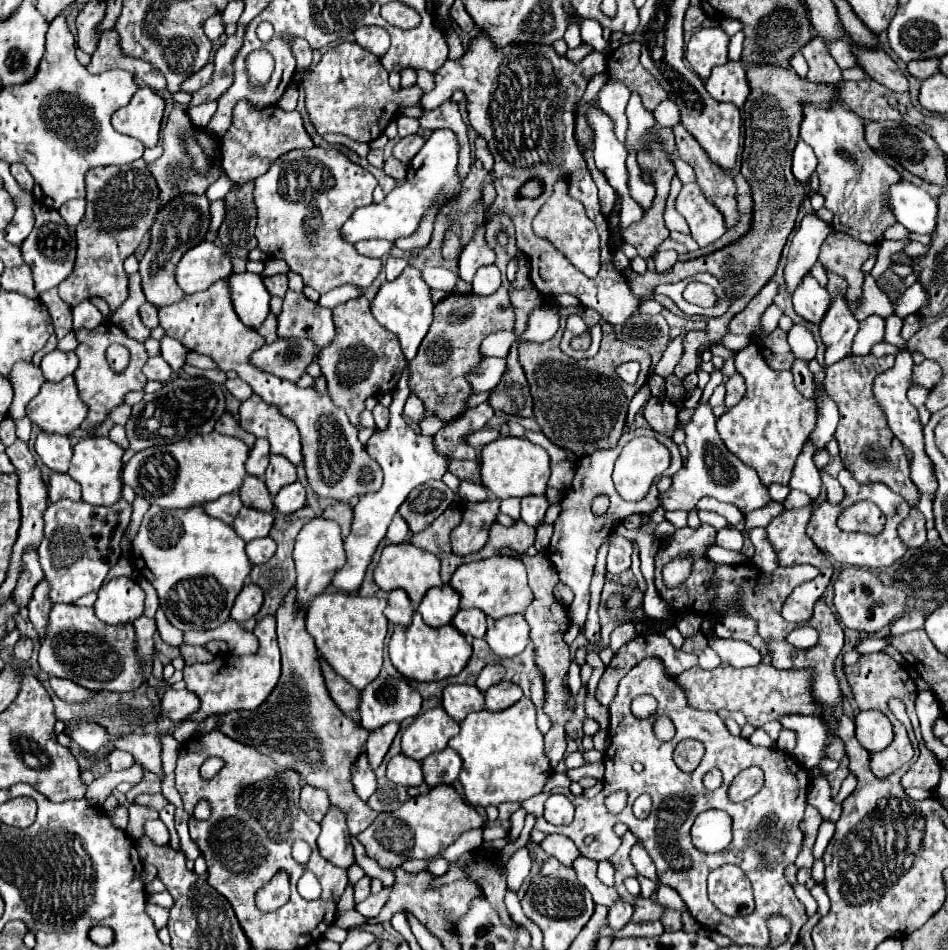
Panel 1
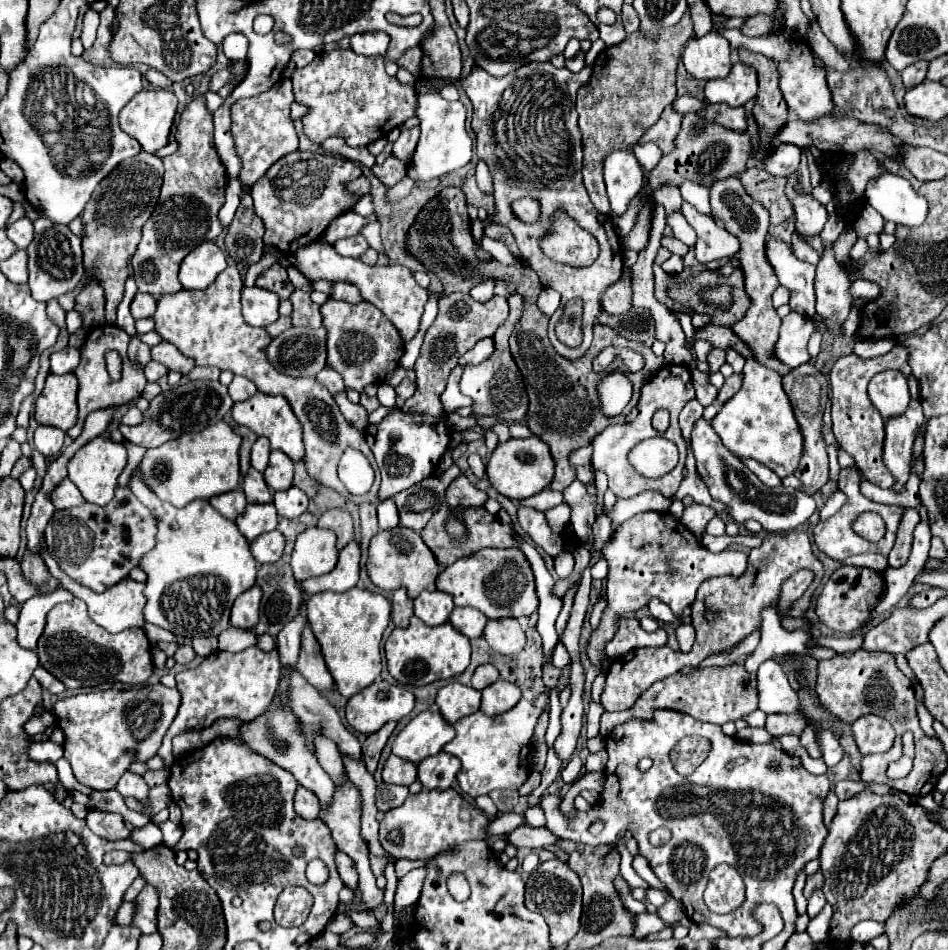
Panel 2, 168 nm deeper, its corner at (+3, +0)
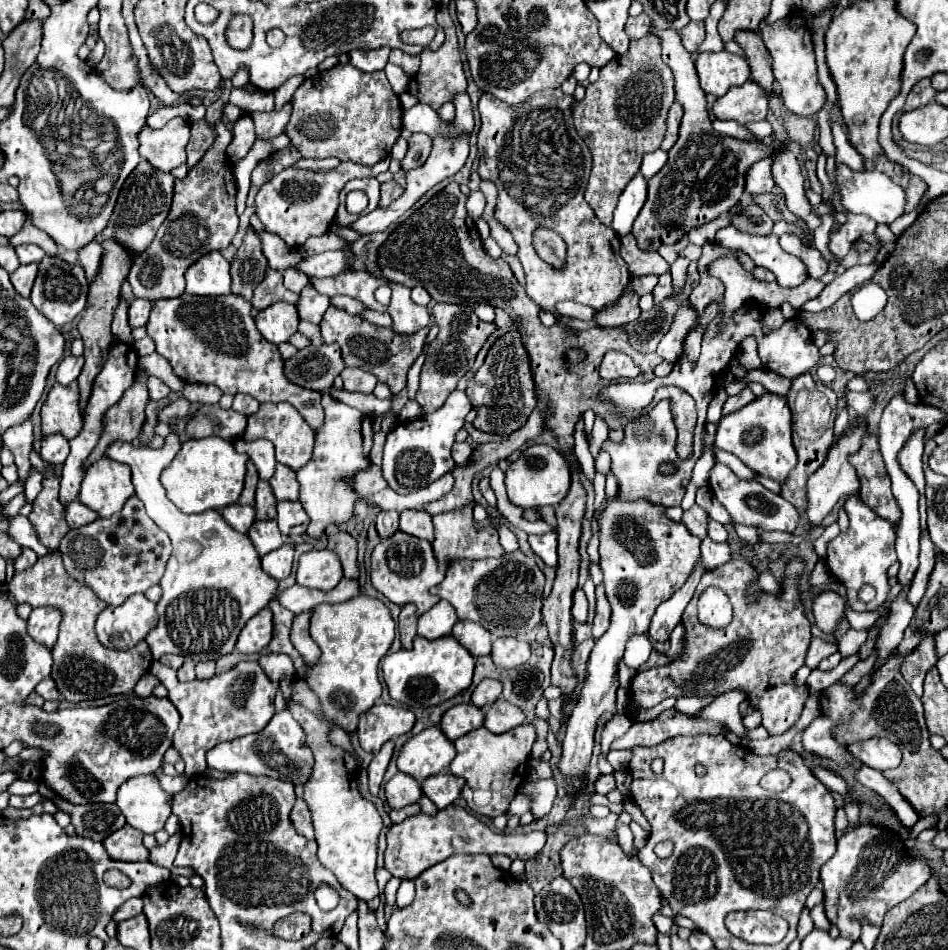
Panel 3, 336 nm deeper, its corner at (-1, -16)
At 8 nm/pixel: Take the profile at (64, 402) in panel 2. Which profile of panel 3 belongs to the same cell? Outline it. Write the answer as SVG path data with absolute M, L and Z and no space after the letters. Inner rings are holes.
M77 382L69 386L55 384L41 408L41 430L43 436L61 434L73 440L83 428L83 416L79 408L79 388Z

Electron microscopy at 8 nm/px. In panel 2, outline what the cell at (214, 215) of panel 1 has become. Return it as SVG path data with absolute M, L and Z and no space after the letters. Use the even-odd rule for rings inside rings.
M283 78L273 88L263 92L261 96L239 100L233 106L233 136L235 136L237 152L241 152L241 160L243 160L243 170L241 170L243 184L251 186L271 168L273 162L297 150L299 140L293 128L293 120L289 116L291 104L293 104L291 80Z

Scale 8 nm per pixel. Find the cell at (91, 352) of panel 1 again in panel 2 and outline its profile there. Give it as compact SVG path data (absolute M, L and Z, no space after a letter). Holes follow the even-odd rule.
M105 324L105 326L99 326L95 328L91 334L89 334L89 340L85 342L85 348L81 348L81 364L75 368L75 376L79 380L79 394L77 394L77 406L79 406L79 420L73 428L67 430L67 436L69 438L77 438L81 434L81 428L83 428L83 422L85 422L85 416L97 408L105 408L105 406L123 406L123 404L129 404L131 400L139 398L147 380L143 376L143 370L137 368L135 364L129 364L129 358L127 358L127 344L129 344L131 336L113 326L113 324ZM109 350L119 350L121 354L121 360L123 360L123 378L121 380L111 380L109 372L107 372L107 366L105 366L105 352Z

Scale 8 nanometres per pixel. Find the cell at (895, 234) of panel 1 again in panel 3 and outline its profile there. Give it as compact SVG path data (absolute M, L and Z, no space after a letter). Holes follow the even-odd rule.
M835 124L835 126L831 126L831 130L837 130L837 132L833 132L833 142L835 142L835 148L837 148L835 162L853 168L853 172L865 170L865 162L859 156L859 152L849 144L849 138L847 138L845 128L841 128L841 126Z

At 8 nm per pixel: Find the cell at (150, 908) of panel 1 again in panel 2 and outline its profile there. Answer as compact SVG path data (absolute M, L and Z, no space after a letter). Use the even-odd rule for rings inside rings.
M123 902L123 904L119 906L119 910L117 910L117 916L113 918L115 924L119 924L119 926L131 924L131 920L133 920L133 912L135 912L135 904L133 904L133 902L129 902L129 904Z

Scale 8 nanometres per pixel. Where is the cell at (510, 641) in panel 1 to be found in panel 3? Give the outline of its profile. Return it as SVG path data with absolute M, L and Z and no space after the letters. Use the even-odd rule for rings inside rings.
M497 638L493 642L491 658L499 668L517 668L531 656L531 646L519 638Z

